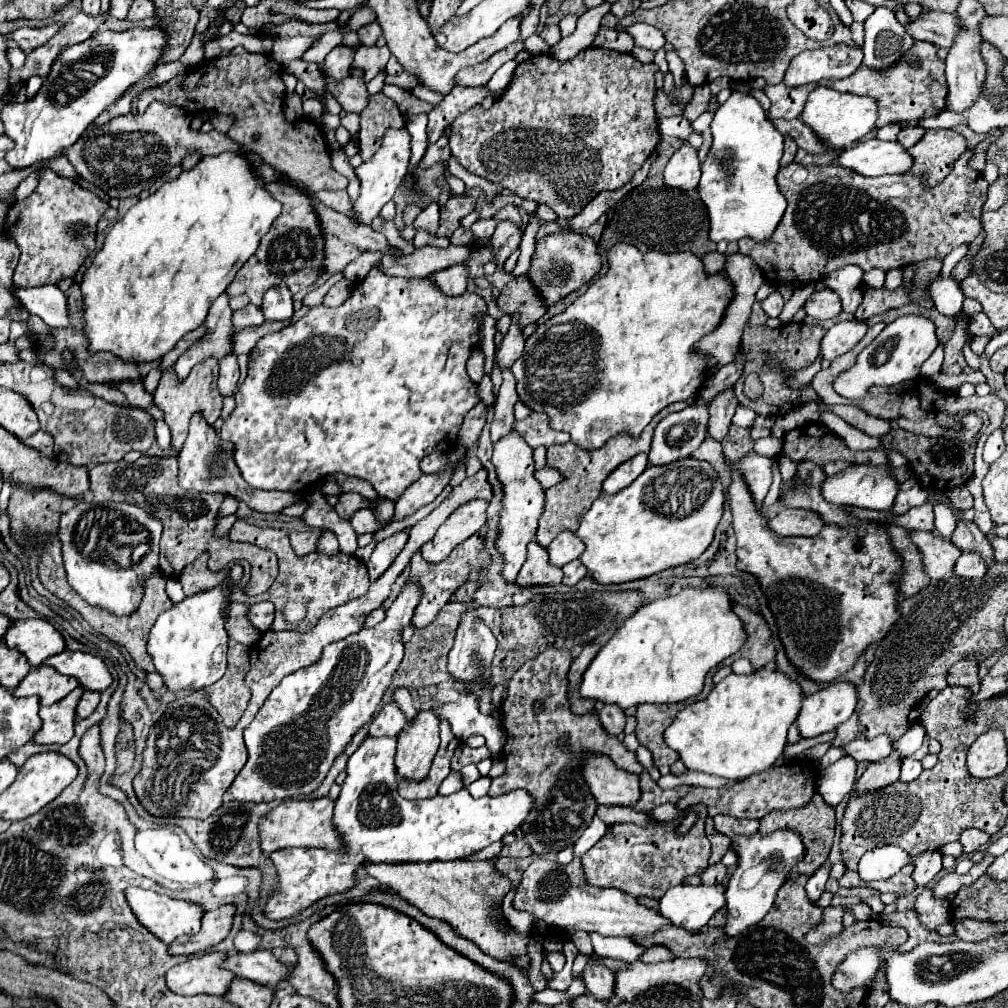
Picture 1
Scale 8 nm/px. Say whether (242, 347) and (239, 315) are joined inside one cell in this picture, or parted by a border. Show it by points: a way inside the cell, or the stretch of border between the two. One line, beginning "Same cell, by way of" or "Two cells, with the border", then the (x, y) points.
Two cells, with the border (235, 329), (239, 330), (248, 326), (257, 326), (263, 324), (265, 321)

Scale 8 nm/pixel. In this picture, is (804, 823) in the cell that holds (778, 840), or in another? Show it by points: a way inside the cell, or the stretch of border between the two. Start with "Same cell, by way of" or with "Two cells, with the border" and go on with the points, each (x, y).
Two cells, with the border (758, 831), (762, 834), (769, 834), (774, 830), (791, 828), (800, 833), (805, 846), (804, 861), (800, 862), (790, 872), (788, 879)

